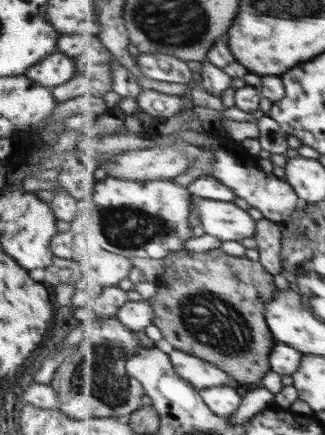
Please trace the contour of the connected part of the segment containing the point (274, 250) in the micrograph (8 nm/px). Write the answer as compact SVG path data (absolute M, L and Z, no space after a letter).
M263 216L258 217L255 240L258 245L260 263L266 265L272 275L279 274L287 264L281 260L283 249L283 225Z

